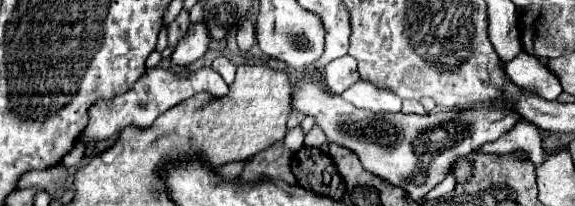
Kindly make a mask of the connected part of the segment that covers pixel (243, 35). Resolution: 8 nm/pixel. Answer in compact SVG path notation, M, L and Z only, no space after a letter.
M245 22L241 26L241 30L237 32L237 46L241 52L249 52L251 46L255 44L255 32L253 32L253 24Z

